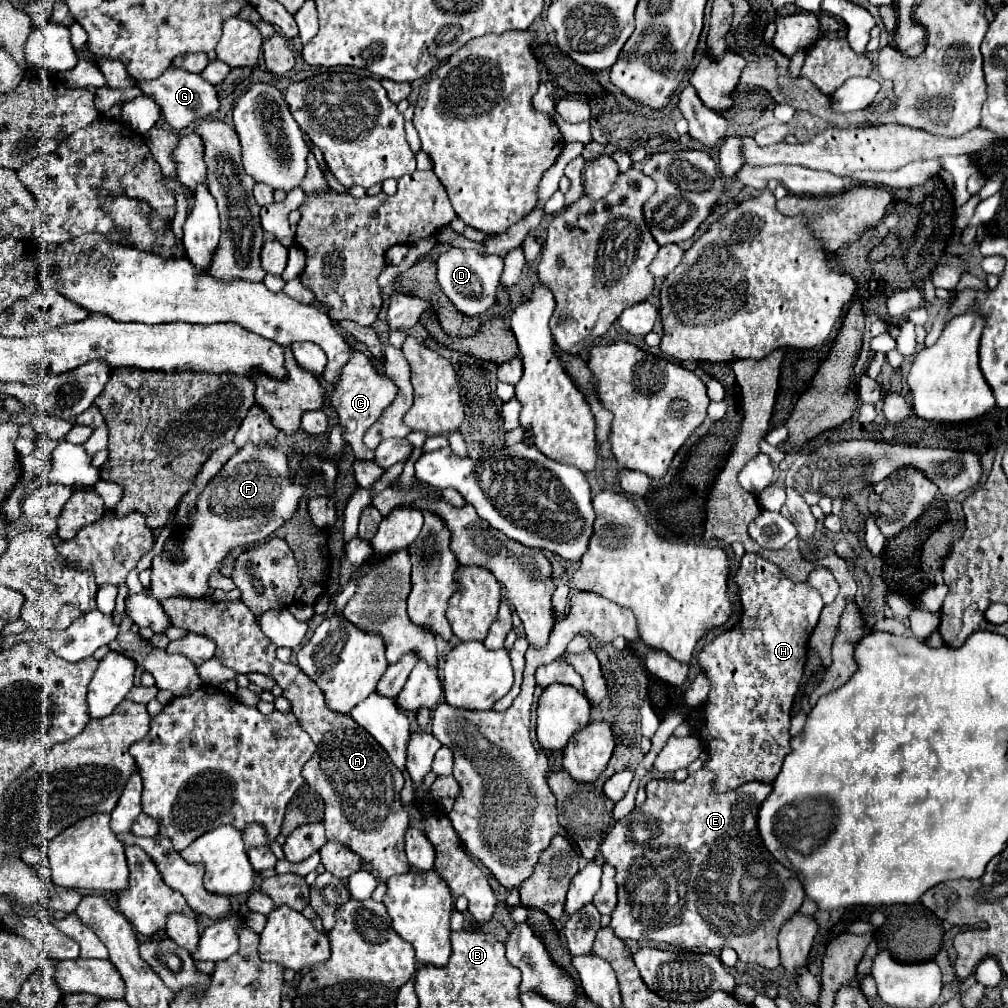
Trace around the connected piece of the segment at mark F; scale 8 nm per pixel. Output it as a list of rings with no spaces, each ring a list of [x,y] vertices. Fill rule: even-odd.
[[[255,444],[241,448],[205,486],[197,504],[197,512],[191,516],[187,528],[179,532],[185,558],[177,562],[167,562],[161,554],[153,558],[151,596],[159,604],[171,596],[205,596],[209,590],[209,574],[219,570],[221,560],[233,546],[245,546],[263,540],[293,516],[297,502],[307,492],[307,486],[303,482],[291,480],[289,474],[287,456],[281,450]]]

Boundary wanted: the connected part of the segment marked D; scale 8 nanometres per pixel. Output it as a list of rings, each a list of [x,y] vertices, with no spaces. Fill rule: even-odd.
[[[449,248],[445,254],[437,258],[437,282],[445,292],[445,296],[453,302],[457,312],[465,316],[477,316],[495,304],[495,290],[501,272],[503,272],[503,258],[489,254],[483,256],[475,250]]]

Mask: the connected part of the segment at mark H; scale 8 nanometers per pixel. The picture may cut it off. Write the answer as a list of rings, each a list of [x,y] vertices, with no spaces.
[[[745,554],[741,558],[733,580],[741,602],[741,618],[733,628],[717,634],[697,654],[701,674],[707,676],[711,684],[705,700],[703,728],[697,732],[697,736],[703,746],[703,768],[709,768],[715,774],[715,792],[729,792],[745,782],[771,784],[777,778],[783,758],[789,752],[791,706],[803,676],[807,644],[825,606],[819,592],[809,588],[807,582],[787,580],[775,564],[757,554]]]

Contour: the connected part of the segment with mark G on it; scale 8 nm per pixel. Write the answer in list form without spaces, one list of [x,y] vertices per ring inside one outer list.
[[[169,66],[159,78],[143,82],[139,88],[143,90],[143,94],[151,96],[157,102],[165,122],[175,130],[187,128],[191,122],[195,122],[199,118],[207,118],[219,110],[215,86],[209,84],[207,80],[203,80],[201,74],[191,74],[191,72],[185,72],[181,68]]]

